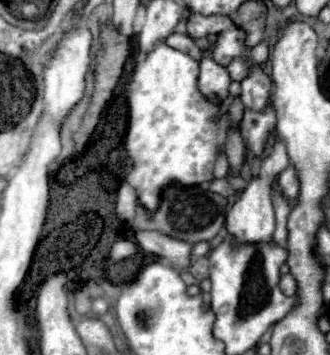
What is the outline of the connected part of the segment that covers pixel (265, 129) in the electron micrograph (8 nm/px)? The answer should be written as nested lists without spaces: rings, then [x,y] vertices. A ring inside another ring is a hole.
[[[268,105],[264,113],[256,113],[256,111],[244,111],[244,119],[242,119],[242,137],[248,145],[248,151],[252,155],[260,155],[264,151],[264,145],[268,141],[268,135],[272,135],[274,131],[274,109]]]

